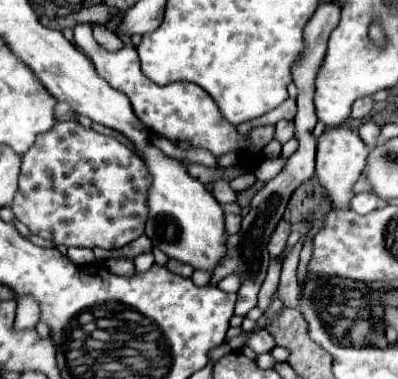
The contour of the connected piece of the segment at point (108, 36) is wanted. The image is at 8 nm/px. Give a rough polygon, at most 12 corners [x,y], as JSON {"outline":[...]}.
{"outline":[[92,26],[96,42],[116,52],[124,46],[114,32],[104,26]]}

